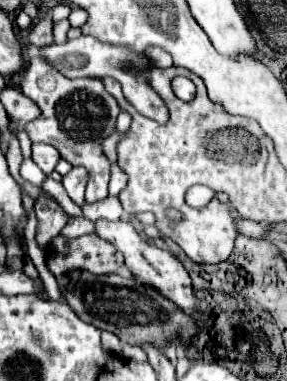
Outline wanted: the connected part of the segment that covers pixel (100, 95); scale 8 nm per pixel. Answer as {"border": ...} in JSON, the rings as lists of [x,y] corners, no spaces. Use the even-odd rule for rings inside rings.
{"border":[[[33,57],[25,75],[21,79],[21,91],[37,107],[41,107],[39,119],[27,123],[27,135],[33,143],[53,145],[59,155],[71,165],[83,165],[89,173],[85,201],[101,201],[107,197],[109,185],[109,159],[103,153],[105,137],[115,133],[115,121],[119,115],[119,105],[115,97],[109,95],[103,87],[101,79],[67,79],[55,67],[51,67],[45,59]]]}

